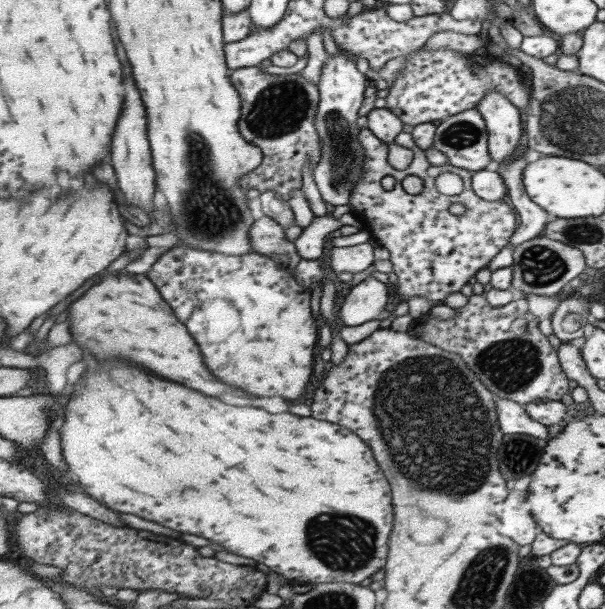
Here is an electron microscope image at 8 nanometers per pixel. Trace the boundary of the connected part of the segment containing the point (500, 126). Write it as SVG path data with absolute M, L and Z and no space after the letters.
M488 90L477 105L487 124L488 151L494 165L510 157L520 137L520 113L498 90Z

